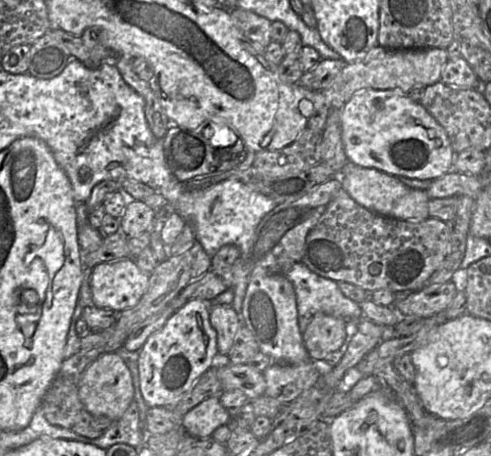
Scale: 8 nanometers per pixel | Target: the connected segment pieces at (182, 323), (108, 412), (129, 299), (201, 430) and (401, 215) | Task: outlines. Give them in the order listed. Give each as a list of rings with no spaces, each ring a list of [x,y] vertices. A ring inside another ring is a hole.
[[[188,300],[170,316],[160,329],[149,336],[140,349],[138,358],[140,390],[149,408],[177,404],[195,379],[212,366],[212,359],[218,353],[218,350],[217,334],[210,323],[210,308],[209,300]]]
[[[115,352],[104,353],[95,359],[84,371],[78,388],[79,399],[89,413],[119,420],[132,400],[134,388],[129,369]]]
[[[133,259],[102,262],[92,268],[91,293],[97,307],[121,312],[139,302],[148,288],[150,275],[141,271]]]
[[[209,397],[183,415],[182,426],[188,435],[207,439],[216,428],[228,424],[230,418],[219,398]]]
[[[347,162],[339,172],[339,178],[335,179],[340,180],[343,189],[354,201],[377,214],[414,222],[430,218],[428,209],[430,198],[426,190],[408,187],[396,176]]]

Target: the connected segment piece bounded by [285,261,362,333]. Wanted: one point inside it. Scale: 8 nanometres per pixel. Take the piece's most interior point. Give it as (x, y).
(314, 293)

